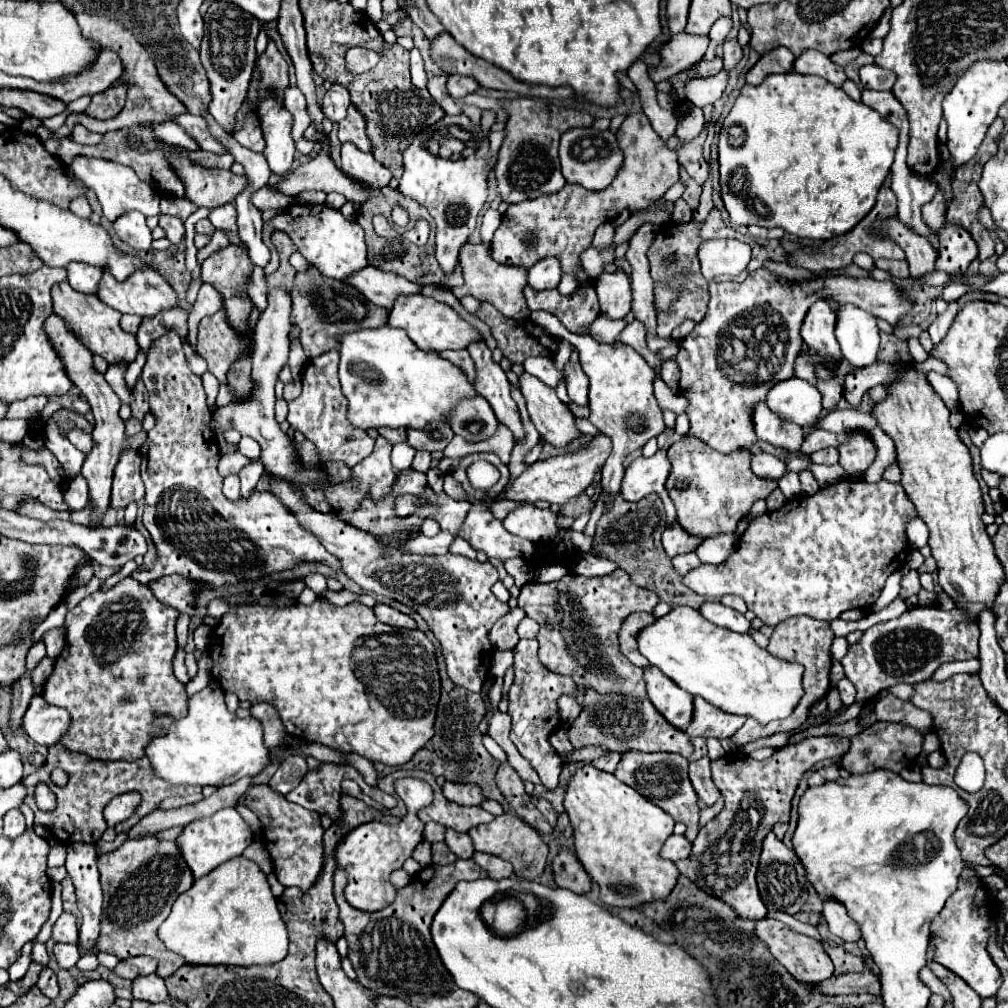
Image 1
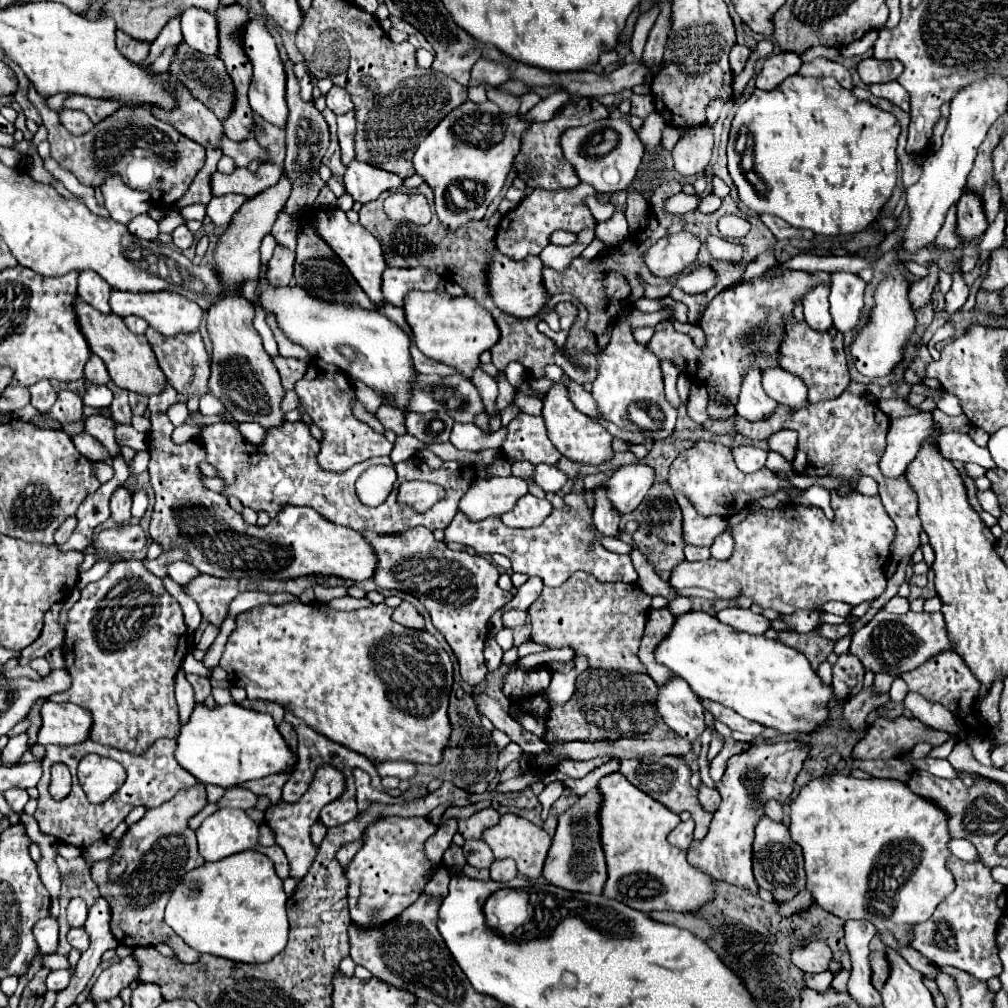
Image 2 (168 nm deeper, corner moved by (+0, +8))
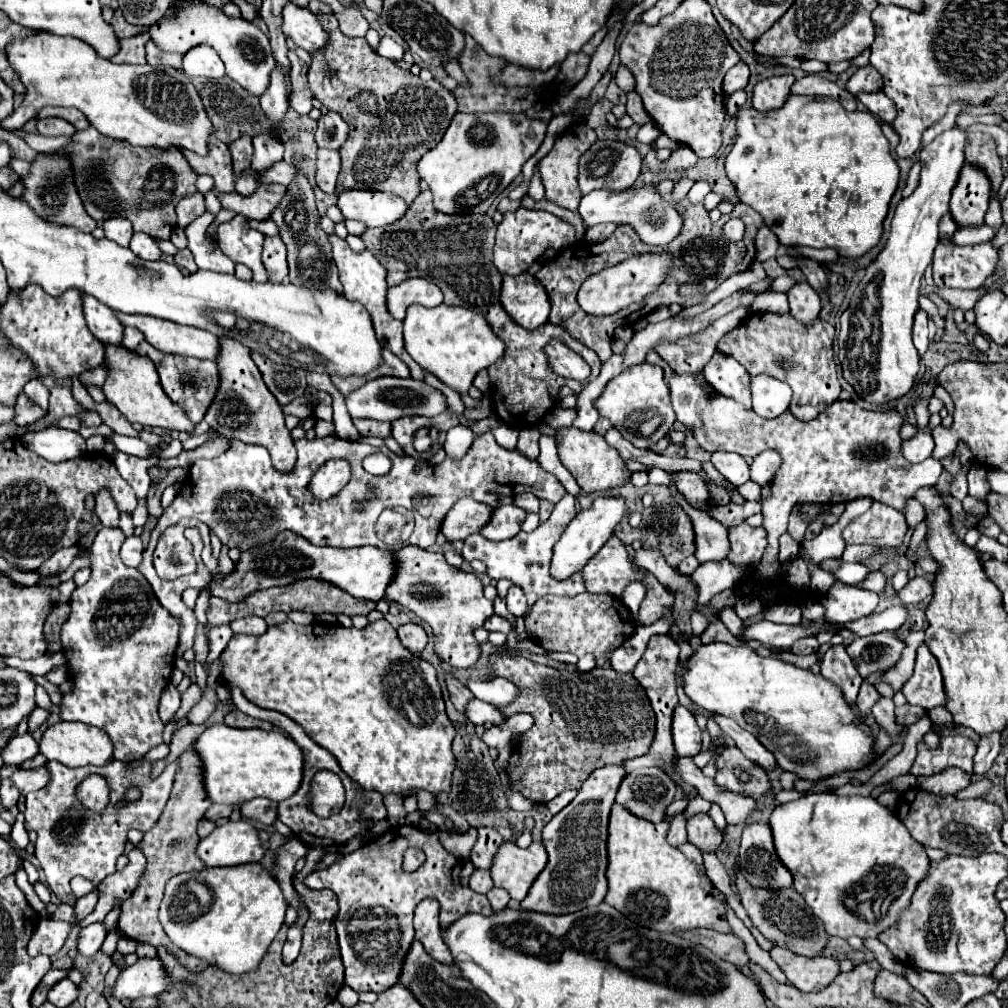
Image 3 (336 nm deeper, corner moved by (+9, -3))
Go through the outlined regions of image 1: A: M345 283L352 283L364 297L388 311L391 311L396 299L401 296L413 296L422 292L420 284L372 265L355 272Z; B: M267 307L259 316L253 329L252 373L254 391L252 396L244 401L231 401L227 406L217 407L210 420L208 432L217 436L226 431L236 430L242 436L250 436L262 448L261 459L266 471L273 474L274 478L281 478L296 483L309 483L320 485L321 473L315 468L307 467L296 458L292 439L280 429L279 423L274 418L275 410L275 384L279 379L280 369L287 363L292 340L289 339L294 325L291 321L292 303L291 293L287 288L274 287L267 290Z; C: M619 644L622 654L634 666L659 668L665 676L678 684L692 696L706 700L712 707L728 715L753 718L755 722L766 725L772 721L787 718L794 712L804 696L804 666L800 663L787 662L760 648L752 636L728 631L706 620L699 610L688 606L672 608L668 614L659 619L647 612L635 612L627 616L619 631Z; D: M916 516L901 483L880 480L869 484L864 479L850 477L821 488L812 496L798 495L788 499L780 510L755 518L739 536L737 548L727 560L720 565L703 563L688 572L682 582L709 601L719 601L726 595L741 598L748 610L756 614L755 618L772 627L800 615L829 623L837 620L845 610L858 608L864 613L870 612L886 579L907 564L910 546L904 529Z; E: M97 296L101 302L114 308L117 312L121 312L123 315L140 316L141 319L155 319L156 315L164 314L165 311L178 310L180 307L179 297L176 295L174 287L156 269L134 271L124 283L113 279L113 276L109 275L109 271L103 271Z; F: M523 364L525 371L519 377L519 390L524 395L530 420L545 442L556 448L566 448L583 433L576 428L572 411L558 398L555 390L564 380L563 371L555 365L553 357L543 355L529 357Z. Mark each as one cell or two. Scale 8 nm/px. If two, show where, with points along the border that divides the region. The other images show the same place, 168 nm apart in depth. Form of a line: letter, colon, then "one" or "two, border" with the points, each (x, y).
A: one
B: one
C: two, border (657, 619), (654, 623), (646, 625), (638, 633), (636, 640), (639, 652), (651, 665)
D: one
E: one
F: two, border (525, 371), (540, 379), (554, 389)

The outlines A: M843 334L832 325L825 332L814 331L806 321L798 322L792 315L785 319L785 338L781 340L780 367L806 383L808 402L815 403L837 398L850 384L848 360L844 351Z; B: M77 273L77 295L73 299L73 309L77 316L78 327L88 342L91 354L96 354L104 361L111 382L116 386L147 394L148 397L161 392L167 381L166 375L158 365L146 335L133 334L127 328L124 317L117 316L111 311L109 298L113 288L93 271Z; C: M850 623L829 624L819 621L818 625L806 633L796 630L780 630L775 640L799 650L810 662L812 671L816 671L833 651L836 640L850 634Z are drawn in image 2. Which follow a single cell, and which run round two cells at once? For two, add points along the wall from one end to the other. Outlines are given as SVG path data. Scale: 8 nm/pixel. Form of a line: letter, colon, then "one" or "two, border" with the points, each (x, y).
A: one
B: two, border (76, 295), (99, 311), (104, 313), (110, 311)
C: two, border (823, 623), (818, 628), (818, 631), (835, 641)

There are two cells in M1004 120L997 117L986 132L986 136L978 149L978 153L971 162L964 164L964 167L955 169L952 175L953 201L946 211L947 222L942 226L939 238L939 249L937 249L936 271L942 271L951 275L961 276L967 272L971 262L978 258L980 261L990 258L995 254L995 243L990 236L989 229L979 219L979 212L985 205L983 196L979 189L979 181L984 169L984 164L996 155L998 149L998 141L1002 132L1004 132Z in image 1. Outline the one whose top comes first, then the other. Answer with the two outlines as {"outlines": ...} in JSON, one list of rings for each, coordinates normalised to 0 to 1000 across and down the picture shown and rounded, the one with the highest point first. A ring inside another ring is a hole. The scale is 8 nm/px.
{"outlines":[[[[991,116],[986,119],[978,131],[978,135],[970,148],[969,154],[964,157],[963,161],[956,163],[956,166],[947,168],[943,177],[946,196],[938,209],[938,218],[944,220],[944,222],[950,222],[962,230],[964,237],[967,238],[968,243],[970,243],[971,251],[969,256],[972,259],[976,259],[978,256],[982,256],[984,252],[987,252],[987,241],[984,234],[982,234],[981,227],[978,226],[975,220],[973,220],[973,217],[971,217],[971,210],[973,210],[973,206],[975,206],[977,202],[975,201],[975,194],[970,183],[976,168],[976,163],[989,152],[990,140],[993,134],[995,134],[994,131],[996,131],[996,122],[996,119]]],[[[939,219],[930,232],[930,236],[932,247],[930,247],[929,269],[949,274],[959,270],[959,266],[971,251],[970,243],[962,230],[950,222]]]]}

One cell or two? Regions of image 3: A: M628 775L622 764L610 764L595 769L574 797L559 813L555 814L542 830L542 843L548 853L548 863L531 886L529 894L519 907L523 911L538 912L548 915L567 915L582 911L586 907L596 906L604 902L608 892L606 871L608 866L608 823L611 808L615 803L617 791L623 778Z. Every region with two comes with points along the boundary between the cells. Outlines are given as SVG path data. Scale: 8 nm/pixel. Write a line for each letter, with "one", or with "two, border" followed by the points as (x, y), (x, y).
A: one

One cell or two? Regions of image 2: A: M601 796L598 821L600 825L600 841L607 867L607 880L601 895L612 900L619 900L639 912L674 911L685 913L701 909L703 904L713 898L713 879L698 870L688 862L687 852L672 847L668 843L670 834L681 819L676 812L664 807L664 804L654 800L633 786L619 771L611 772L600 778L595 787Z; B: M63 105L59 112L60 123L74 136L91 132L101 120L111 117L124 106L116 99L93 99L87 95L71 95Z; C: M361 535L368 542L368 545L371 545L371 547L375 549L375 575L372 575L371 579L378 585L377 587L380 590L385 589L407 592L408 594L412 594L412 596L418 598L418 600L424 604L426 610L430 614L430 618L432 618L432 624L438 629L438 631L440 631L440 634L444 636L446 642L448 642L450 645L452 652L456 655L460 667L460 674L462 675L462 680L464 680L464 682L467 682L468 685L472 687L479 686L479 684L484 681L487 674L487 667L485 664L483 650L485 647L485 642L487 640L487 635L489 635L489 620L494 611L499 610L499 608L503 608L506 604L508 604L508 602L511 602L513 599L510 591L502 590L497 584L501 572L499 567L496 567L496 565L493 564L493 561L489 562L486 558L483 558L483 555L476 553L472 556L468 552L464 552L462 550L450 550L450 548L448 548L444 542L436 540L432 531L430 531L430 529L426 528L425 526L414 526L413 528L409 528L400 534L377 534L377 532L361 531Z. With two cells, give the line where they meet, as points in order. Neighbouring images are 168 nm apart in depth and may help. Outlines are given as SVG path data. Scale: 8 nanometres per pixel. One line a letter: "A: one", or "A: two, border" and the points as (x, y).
A: one
B: two, border (63, 108), (81, 110), (94, 125)
C: one

